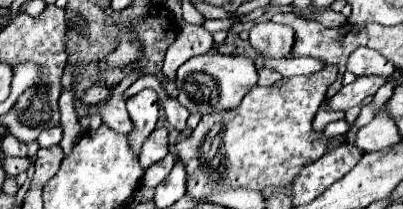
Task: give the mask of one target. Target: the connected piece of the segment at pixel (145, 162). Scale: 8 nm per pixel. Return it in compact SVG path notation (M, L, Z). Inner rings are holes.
M157 127L141 147L139 165L143 169L147 169L153 163L157 163L159 159L163 159L165 155L167 155L167 129L165 127Z

